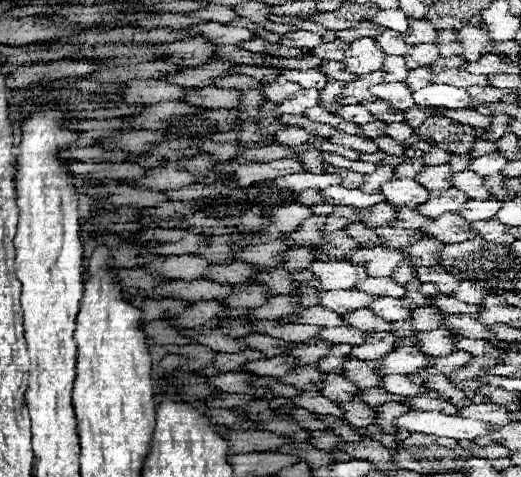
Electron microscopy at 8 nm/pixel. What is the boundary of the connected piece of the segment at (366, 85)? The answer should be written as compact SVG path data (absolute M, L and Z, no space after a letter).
M373 72L373 74L365 74L365 76L359 76L357 80L349 82L343 86L337 102L339 104L359 104L363 100L371 100L375 102L377 98L371 94L371 86L381 82L381 72Z

